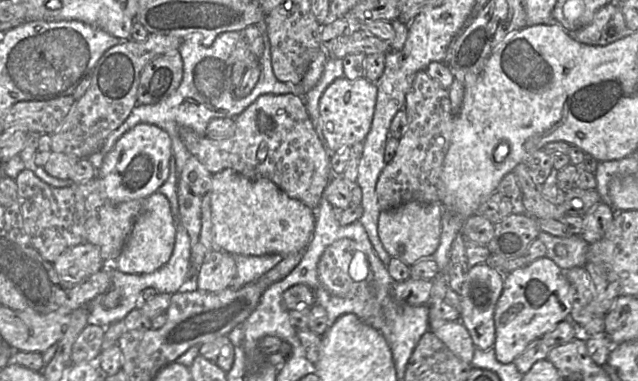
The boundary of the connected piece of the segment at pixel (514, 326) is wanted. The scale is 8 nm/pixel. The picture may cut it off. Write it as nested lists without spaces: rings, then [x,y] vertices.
[[[547,257],[516,269],[504,278],[504,286],[494,312],[494,351],[502,364],[512,363],[534,340],[570,317],[572,289],[563,271]]]

